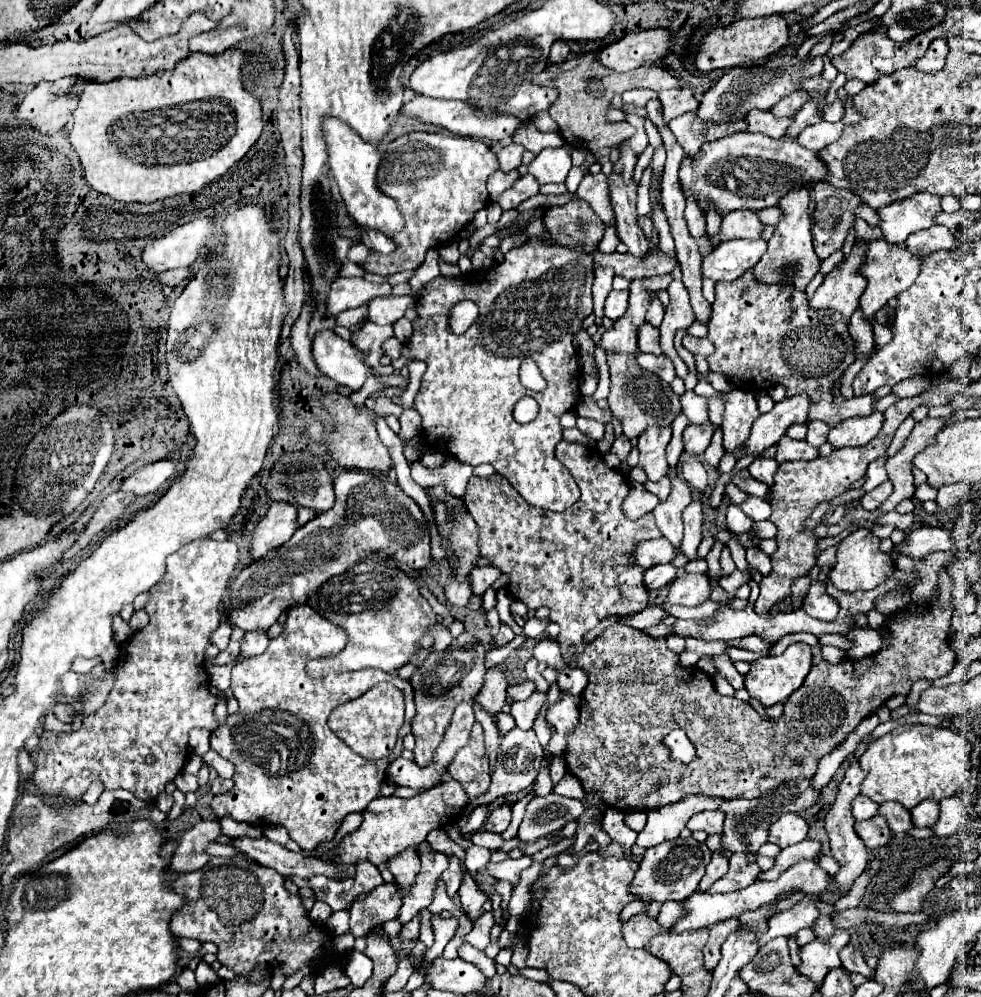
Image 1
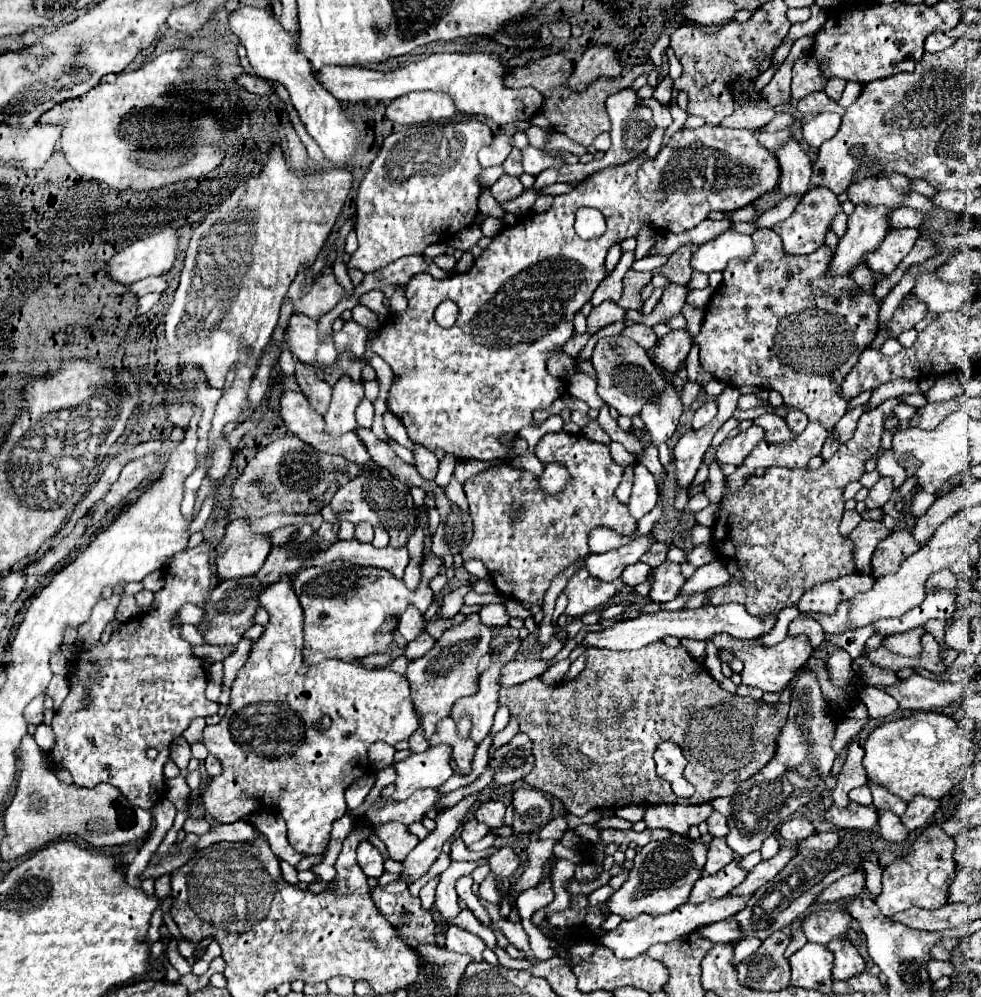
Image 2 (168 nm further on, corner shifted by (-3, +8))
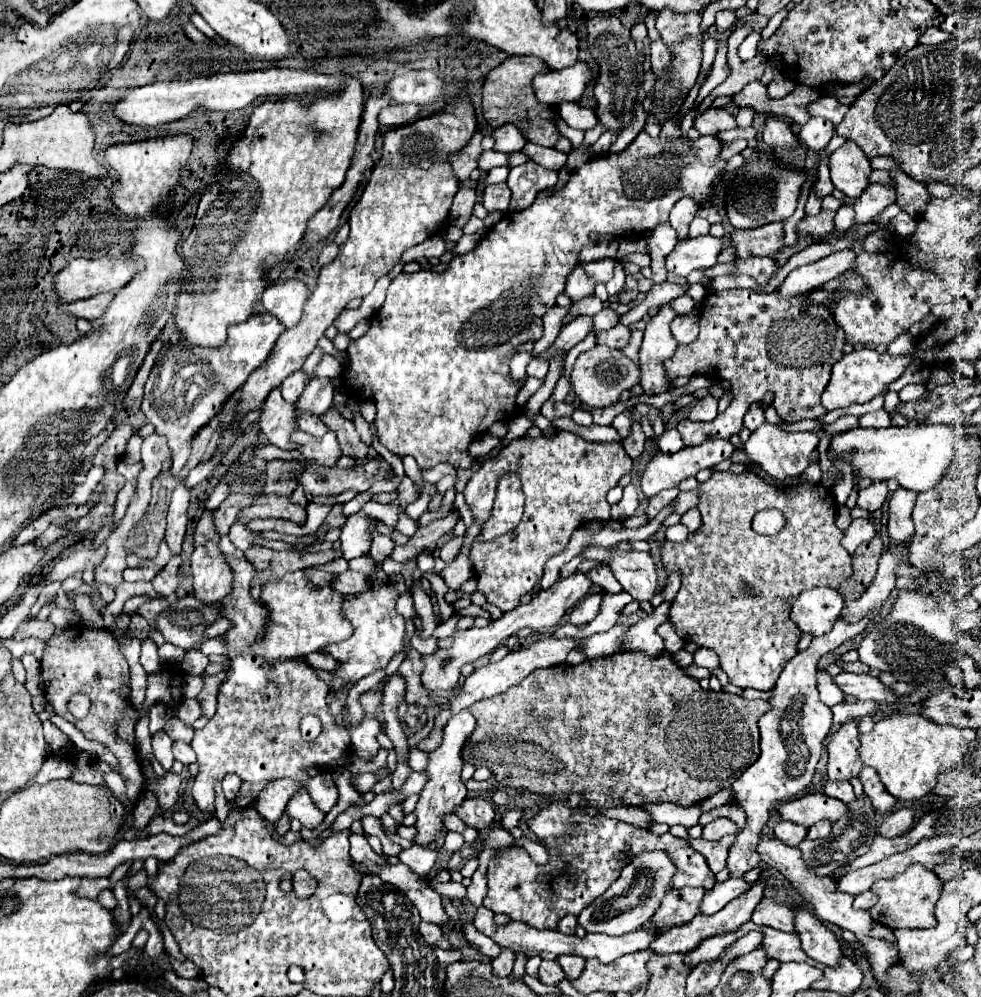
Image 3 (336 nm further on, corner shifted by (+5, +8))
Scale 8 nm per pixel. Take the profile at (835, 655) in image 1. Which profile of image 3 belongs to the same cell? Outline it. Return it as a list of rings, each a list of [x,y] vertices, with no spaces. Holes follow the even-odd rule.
[[[824,670],[818,676],[818,690],[820,690],[820,700],[826,706],[834,706],[844,702],[844,694],[840,694],[840,688],[836,688],[836,684],[832,684],[832,676]]]

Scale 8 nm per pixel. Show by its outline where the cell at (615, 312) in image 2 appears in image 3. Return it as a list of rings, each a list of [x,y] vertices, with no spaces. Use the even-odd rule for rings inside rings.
[[[578,316],[574,322],[566,324],[566,326],[560,330],[558,338],[554,340],[554,344],[552,344],[548,350],[544,350],[542,354],[538,354],[536,358],[550,360],[552,356],[556,356],[556,354],[560,354],[560,352],[568,352],[568,350],[574,348],[580,340],[584,340],[590,332],[592,332],[592,318],[590,318],[590,316]]]

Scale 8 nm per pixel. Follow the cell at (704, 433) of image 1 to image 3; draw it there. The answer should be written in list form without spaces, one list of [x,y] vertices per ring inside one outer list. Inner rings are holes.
[[[704,396],[704,398],[700,398],[694,404],[694,408],[690,410],[690,416],[688,418],[690,420],[696,420],[696,422],[710,422],[710,420],[714,420],[718,416],[716,406],[718,406],[718,398]]]

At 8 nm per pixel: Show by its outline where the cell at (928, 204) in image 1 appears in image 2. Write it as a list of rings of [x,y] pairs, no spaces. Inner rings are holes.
[[[904,176],[862,180],[860,184],[856,184],[856,188],[848,188],[848,196],[852,204],[884,206],[888,212],[902,208],[910,194],[912,194],[912,186],[910,180]]]

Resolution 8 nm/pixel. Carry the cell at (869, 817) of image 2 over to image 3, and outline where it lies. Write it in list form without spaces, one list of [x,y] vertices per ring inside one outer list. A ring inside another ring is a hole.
[[[808,794],[788,804],[776,806],[776,812],[782,820],[790,820],[794,824],[810,828],[820,820],[830,820],[830,822],[840,820],[840,816],[844,816],[846,812],[846,804],[826,794]]]

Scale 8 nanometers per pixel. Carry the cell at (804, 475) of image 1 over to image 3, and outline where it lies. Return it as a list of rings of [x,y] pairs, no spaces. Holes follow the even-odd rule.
[[[714,472],[710,476],[708,482],[700,484],[698,486],[700,490],[700,514],[702,514],[702,526],[692,532],[688,536],[686,542],[682,544],[676,544],[676,542],[662,542],[662,548],[660,548],[660,560],[662,560],[662,566],[664,570],[670,574],[678,572],[682,576],[682,586],[680,586],[680,592],[678,596],[674,598],[672,606],[670,606],[670,620],[676,628],[676,634],[686,642],[694,642],[698,644],[700,648],[710,648],[718,654],[720,658],[720,668],[728,674],[730,682],[740,686],[740,688],[754,688],[754,690],[772,690],[780,672],[784,670],[784,664],[796,656],[796,644],[800,640],[800,630],[796,628],[796,624],[792,624],[790,620],[790,608],[792,608],[792,602],[800,596],[802,590],[806,588],[816,588],[816,586],[828,586],[828,588],[838,588],[848,572],[852,572],[852,556],[840,546],[840,540],[842,540],[842,530],[836,528],[834,524],[834,518],[836,518],[836,500],[832,496],[832,492],[824,486],[824,484],[796,484],[796,486],[782,486],[782,488],[774,488],[774,486],[768,486],[764,484],[758,476],[754,476],[752,472],[742,472],[742,474],[730,474],[730,472]],[[764,508],[776,508],[780,510],[784,516],[786,516],[786,526],[784,530],[780,530],[776,536],[760,536],[752,530],[752,518],[756,512],[764,510]]]

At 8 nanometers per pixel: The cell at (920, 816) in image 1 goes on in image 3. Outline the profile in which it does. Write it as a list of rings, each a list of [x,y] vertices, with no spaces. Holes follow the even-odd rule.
[[[900,808],[900,810],[894,810],[884,816],[884,820],[878,828],[878,834],[886,836],[886,838],[896,838],[896,836],[906,834],[912,828],[912,824],[914,824],[914,810]]]

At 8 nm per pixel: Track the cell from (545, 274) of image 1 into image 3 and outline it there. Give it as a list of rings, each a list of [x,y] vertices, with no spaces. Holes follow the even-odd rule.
[[[640,132],[640,136],[636,136],[636,140],[624,148],[618,154],[604,154],[604,156],[594,156],[590,158],[584,166],[572,170],[568,182],[564,184],[564,188],[548,192],[542,190],[538,192],[534,204],[522,212],[506,212],[502,216],[502,220],[490,228],[490,234],[486,232],[482,236],[482,240],[476,244],[476,248],[464,256],[458,256],[450,262],[446,272],[432,272],[432,270],[420,270],[416,274],[400,274],[398,278],[392,280],[390,288],[388,288],[388,296],[384,306],[378,310],[376,318],[370,320],[370,330],[358,338],[352,340],[346,354],[348,354],[348,364],[346,370],[342,370],[342,384],[352,392],[354,396],[358,394],[358,398],[370,398],[374,400],[376,408],[378,408],[378,416],[376,416],[376,426],[378,426],[378,438],[380,442],[394,452],[396,456],[412,456],[420,470],[428,470],[434,468],[436,464],[450,464],[454,468],[470,468],[472,466],[472,458],[466,454],[468,444],[478,438],[480,434],[484,434],[494,422],[498,420],[510,420],[514,418],[514,408],[516,408],[516,394],[520,392],[520,386],[512,380],[510,370],[508,370],[508,362],[514,356],[514,350],[518,344],[524,342],[536,342],[542,338],[542,316],[546,314],[546,310],[550,310],[556,304],[556,296],[564,292],[566,286],[566,278],[568,274],[578,266],[578,252],[582,246],[586,246],[590,242],[588,234],[590,232],[598,232],[598,234],[610,234],[610,236],[624,236],[624,234],[640,234],[644,230],[652,230],[658,222],[666,222],[670,216],[672,206],[684,198],[690,196],[696,202],[700,202],[702,198],[710,198],[716,190],[710,186],[710,182],[722,172],[724,162],[718,158],[720,154],[720,146],[722,142],[716,136],[700,136],[698,140],[688,140],[688,138],[676,138],[676,140],[660,140],[660,138],[650,138],[646,132]]]

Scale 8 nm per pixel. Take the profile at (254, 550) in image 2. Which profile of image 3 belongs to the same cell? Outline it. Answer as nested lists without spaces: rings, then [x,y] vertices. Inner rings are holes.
[[[200,546],[192,552],[190,560],[190,576],[192,576],[192,596],[198,598],[202,604],[210,606],[220,602],[230,592],[232,572],[228,562],[222,556],[210,558],[206,550]]]

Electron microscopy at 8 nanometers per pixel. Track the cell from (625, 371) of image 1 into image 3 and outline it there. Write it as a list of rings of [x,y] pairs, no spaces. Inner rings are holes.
[[[594,346],[588,352],[582,352],[576,358],[576,364],[570,374],[570,384],[574,394],[590,408],[604,408],[620,400],[620,394],[624,390],[630,390],[634,384],[640,382],[640,368],[626,358],[620,350],[614,348],[604,348],[604,346]]]

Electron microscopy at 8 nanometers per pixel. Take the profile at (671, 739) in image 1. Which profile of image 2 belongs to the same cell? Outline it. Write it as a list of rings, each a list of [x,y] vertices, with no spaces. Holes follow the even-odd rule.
[[[664,740],[654,752],[654,760],[658,766],[658,776],[668,780],[672,790],[678,796],[690,798],[694,794],[694,786],[690,782],[686,782],[686,778],[684,778],[684,768],[688,764],[688,758],[676,742]]]

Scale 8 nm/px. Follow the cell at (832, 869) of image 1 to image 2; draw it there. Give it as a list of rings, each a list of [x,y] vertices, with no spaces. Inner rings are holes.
[[[864,860],[862,862],[862,870],[866,872],[866,888],[868,888],[868,892],[874,894],[874,896],[878,896],[878,892],[882,888],[882,884],[880,884],[882,868],[870,860]]]

